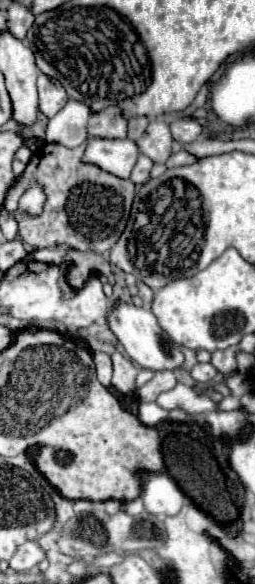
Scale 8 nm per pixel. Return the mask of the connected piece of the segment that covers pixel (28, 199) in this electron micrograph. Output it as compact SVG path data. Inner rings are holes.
M31 186L19 200L19 210L29 212L29 214L41 214L45 204L45 194L41 186Z

